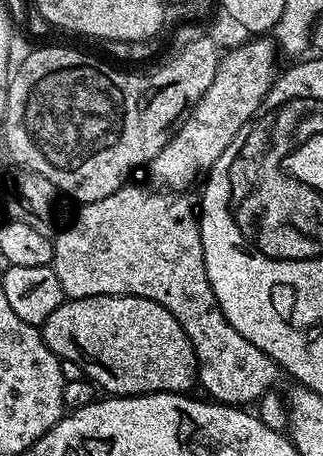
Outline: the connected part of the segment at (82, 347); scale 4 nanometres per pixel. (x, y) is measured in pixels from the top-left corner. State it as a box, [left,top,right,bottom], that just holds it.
[42,297,197,397]

